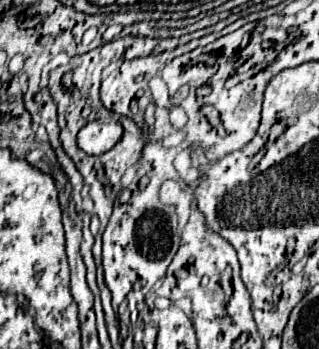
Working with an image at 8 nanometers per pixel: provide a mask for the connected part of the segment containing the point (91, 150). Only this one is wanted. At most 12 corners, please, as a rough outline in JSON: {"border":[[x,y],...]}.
{"border":[[118,121],[84,125],[78,145],[88,155],[102,155],[122,137]]}

